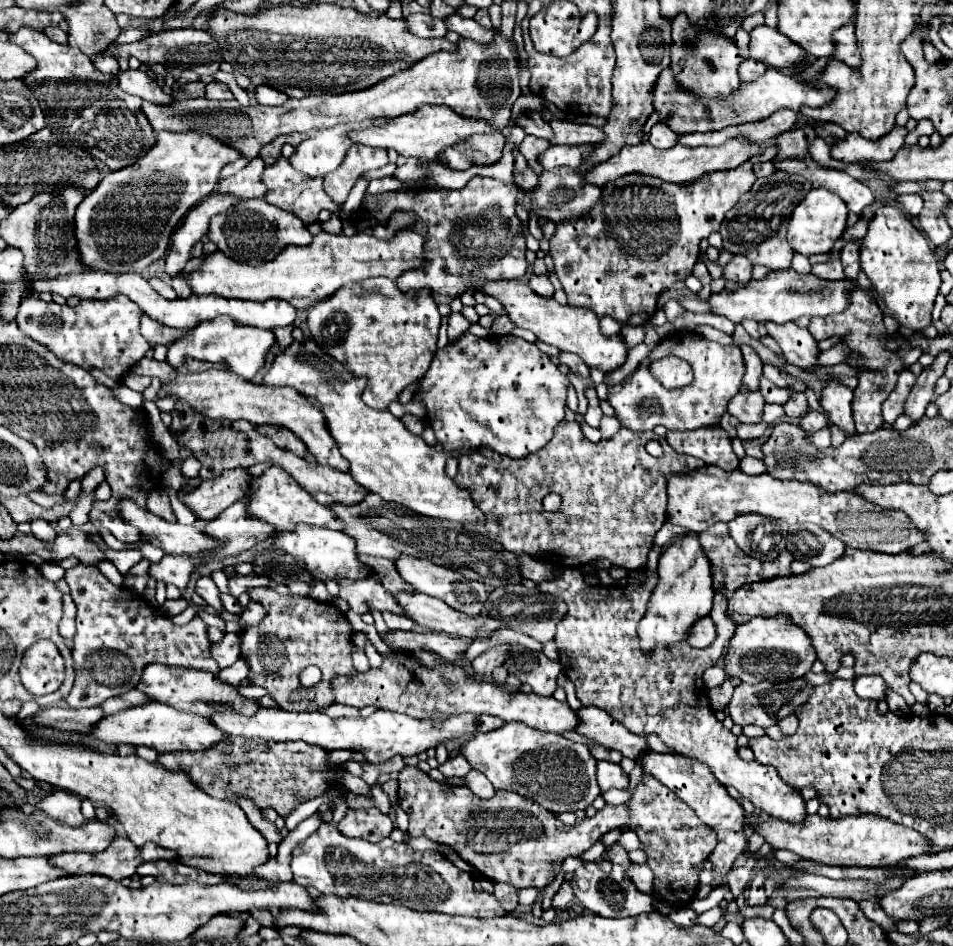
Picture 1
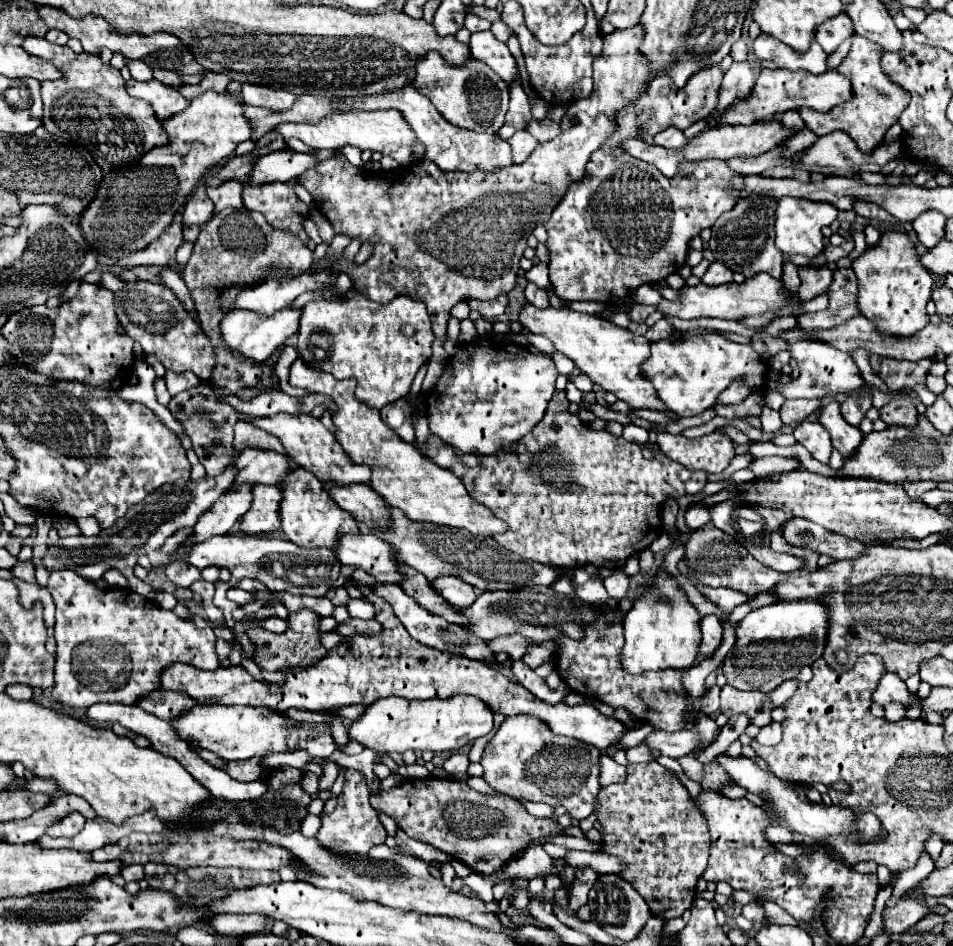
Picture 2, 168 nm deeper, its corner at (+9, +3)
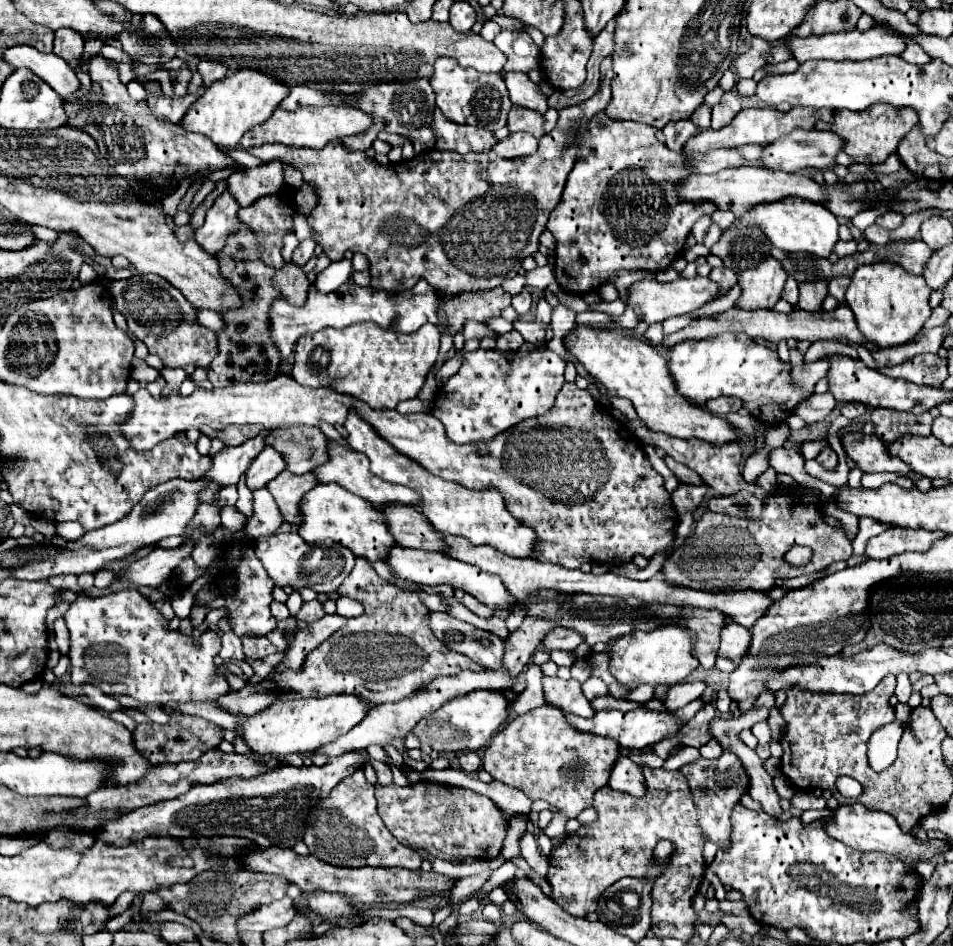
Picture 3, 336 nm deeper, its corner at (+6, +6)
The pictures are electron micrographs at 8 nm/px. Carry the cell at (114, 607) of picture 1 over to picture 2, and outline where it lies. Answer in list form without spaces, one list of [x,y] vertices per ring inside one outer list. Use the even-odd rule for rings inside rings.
[[[75,570],[51,572],[47,588],[57,606],[57,664],[51,694],[63,706],[87,708],[95,702],[133,704],[137,696],[157,690],[159,672],[171,662],[185,662],[201,670],[217,668],[215,634],[201,616],[179,618],[127,588],[103,594],[95,582],[79,576]]]

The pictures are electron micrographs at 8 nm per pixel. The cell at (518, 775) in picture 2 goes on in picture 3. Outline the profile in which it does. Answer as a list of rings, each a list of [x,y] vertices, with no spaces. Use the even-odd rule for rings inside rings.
[[[542,705],[518,715],[492,737],[484,753],[484,769],[496,781],[524,791],[530,799],[544,799],[560,810],[543,830],[552,839],[566,833],[565,824],[569,819],[592,807],[592,797],[600,787],[608,785],[618,755],[620,745],[614,739],[582,733],[566,721],[558,707]]]

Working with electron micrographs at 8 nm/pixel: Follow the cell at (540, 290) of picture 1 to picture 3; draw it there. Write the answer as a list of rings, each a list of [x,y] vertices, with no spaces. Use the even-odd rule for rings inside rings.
[[[540,299],[540,301],[538,301],[538,305],[536,305],[536,313],[534,313],[534,315],[536,315],[536,321],[538,321],[538,323],[546,323],[546,325],[550,323],[552,307],[548,305],[546,299]]]

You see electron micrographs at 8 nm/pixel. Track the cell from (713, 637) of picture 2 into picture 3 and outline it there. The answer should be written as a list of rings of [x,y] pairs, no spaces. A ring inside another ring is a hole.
[[[728,623],[724,627],[724,633],[720,635],[720,653],[716,659],[716,667],[726,673],[734,671],[740,665],[740,661],[748,655],[750,639],[750,629],[736,623]]]

